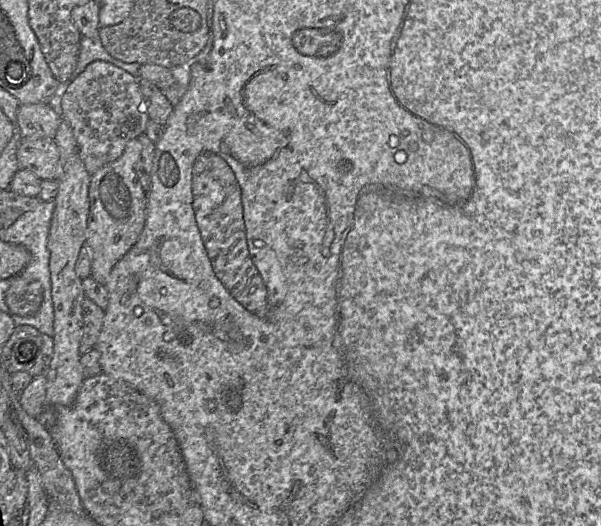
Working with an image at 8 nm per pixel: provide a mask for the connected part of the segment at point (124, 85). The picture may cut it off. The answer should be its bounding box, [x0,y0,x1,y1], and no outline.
[56,60,149,174]

